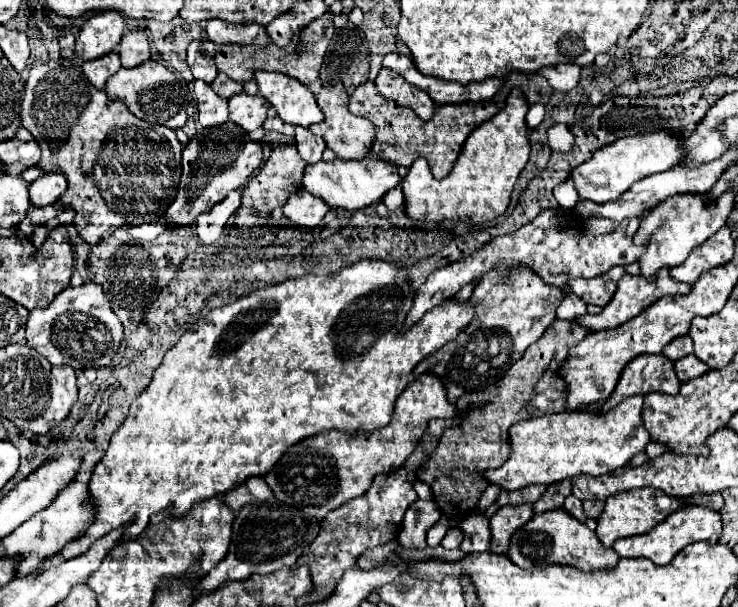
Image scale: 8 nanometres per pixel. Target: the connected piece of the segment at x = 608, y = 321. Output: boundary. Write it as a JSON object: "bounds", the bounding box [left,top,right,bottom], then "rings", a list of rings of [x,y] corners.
{"bounds":[575,268,691,332],"rings":[[[663,268],[663,270],[657,274],[657,280],[651,282],[651,284],[649,284],[645,278],[641,278],[641,276],[629,276],[629,274],[625,274],[625,276],[619,280],[619,284],[617,284],[617,292],[615,292],[611,304],[607,304],[599,316],[585,314],[585,316],[575,318],[575,322],[577,322],[579,326],[587,328],[587,330],[593,330],[593,332],[595,332],[595,330],[617,328],[617,326],[625,324],[627,320],[635,318],[637,314],[641,314],[641,312],[643,312],[645,308],[649,308],[651,304],[655,304],[655,300],[659,300],[659,298],[663,298],[663,296],[667,296],[667,294],[687,294],[689,290],[691,290],[691,286],[689,286],[689,284],[683,284],[683,282],[675,282],[675,280],[669,276],[669,270],[667,270],[667,268]]]}

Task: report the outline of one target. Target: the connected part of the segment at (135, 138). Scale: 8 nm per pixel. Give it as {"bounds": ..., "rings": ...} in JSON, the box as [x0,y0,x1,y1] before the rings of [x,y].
{"bounds":[20,58,183,244],"rings":[[[61,58],[57,62],[33,64],[31,78],[23,92],[20,118],[22,126],[35,136],[41,146],[39,168],[45,174],[61,172],[67,176],[67,190],[59,200],[65,208],[77,214],[73,224],[85,242],[99,244],[117,228],[153,222],[157,216],[163,216],[167,204],[175,200],[179,186],[179,156],[183,150],[175,132],[159,124],[147,124],[131,116],[119,100],[109,100],[103,90],[89,84],[77,60]]]}

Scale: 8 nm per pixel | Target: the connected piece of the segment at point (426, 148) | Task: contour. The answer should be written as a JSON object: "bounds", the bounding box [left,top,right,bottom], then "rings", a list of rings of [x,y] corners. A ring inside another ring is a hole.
{"bounds":[349,82,499,180],"rings":[[[365,82],[351,92],[349,112],[373,122],[373,126],[377,130],[377,136],[373,142],[373,152],[377,158],[393,162],[395,166],[405,166],[405,168],[409,168],[417,158],[425,158],[431,166],[433,178],[441,180],[451,172],[451,168],[459,156],[459,148],[467,140],[467,136],[479,124],[483,124],[485,120],[495,116],[499,112],[499,108],[489,100],[475,102],[475,104],[473,102],[469,102],[469,104],[443,104],[435,110],[435,114],[429,122],[423,122],[409,108],[399,106],[399,104],[383,98],[377,92],[373,82]]]}

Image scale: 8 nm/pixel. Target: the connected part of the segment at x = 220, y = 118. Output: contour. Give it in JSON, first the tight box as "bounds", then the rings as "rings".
{"bounds":[195,80,229,128],"rings":[[[195,80],[195,100],[197,100],[197,110],[199,110],[199,124],[203,128],[213,128],[229,120],[227,100],[219,98],[207,82]]]}

